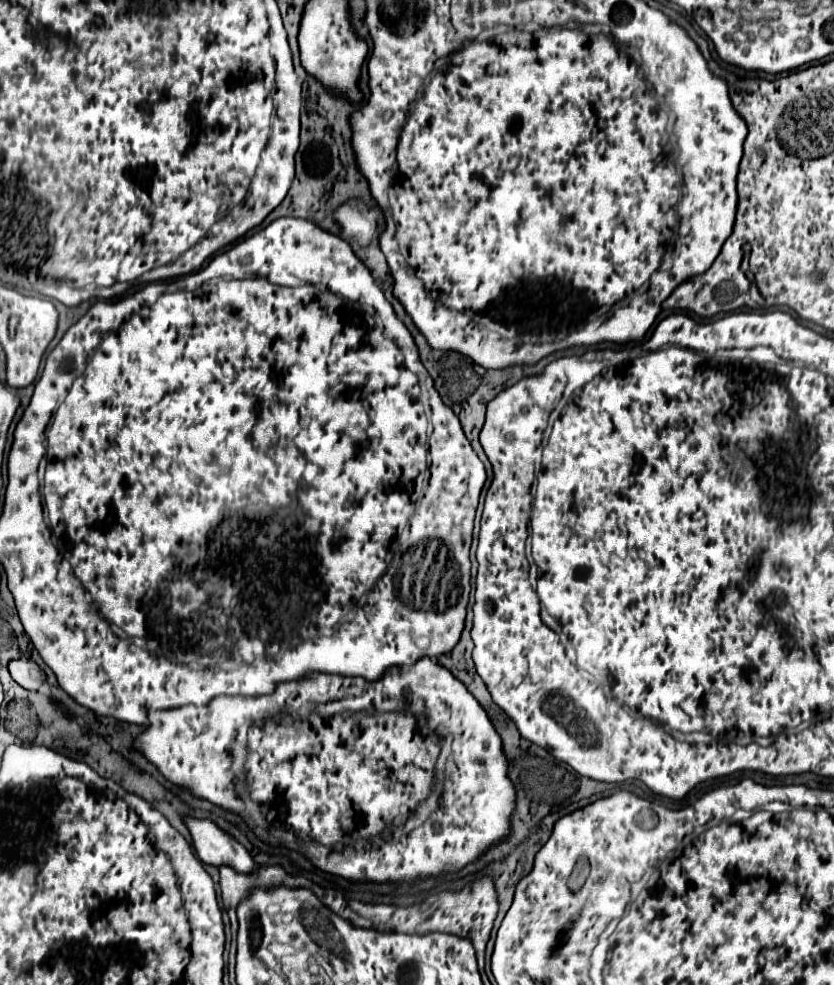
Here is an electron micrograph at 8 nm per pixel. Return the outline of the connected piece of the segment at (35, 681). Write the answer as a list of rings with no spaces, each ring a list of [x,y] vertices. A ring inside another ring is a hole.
[[[27,659],[11,661],[9,673],[15,683],[19,683],[23,689],[29,689],[29,691],[37,691],[45,683],[45,673],[37,667],[37,663]]]

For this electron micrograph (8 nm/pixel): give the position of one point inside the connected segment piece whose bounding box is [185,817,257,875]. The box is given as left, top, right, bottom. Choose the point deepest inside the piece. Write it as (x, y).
(215, 847)

